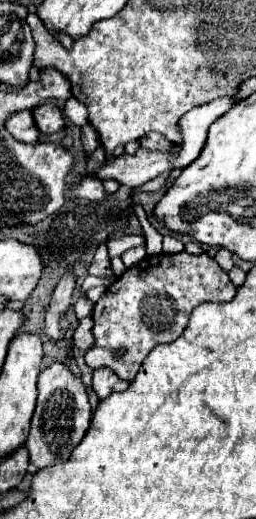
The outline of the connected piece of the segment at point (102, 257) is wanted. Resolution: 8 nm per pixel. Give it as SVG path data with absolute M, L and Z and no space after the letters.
M102 242L95 252L94 259L89 267L89 274L97 277L113 276L116 279L110 266L110 258L107 252L106 242Z

